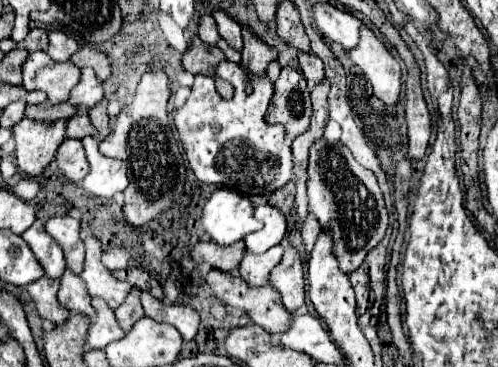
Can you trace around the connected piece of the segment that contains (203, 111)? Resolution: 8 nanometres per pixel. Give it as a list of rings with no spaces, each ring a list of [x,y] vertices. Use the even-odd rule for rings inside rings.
[[[235,62],[219,64],[219,78],[233,84],[233,98],[225,100],[217,94],[211,76],[197,74],[191,86],[191,96],[181,110],[173,112],[173,120],[183,142],[187,160],[195,176],[205,184],[221,184],[243,196],[269,194],[279,190],[291,180],[291,146],[279,126],[267,126],[265,112],[273,96],[273,86],[267,78],[251,78],[253,94],[245,94],[249,74]]]

